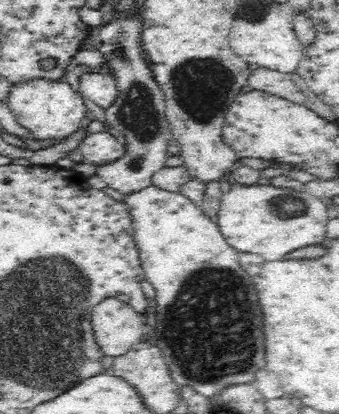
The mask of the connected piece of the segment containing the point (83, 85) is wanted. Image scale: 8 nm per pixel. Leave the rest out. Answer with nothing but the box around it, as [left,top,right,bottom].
[79,70,118,108]

